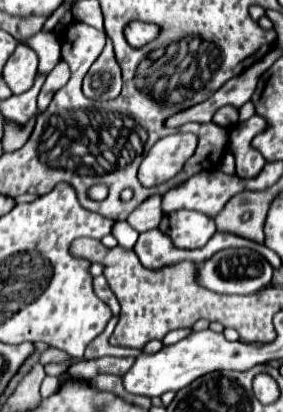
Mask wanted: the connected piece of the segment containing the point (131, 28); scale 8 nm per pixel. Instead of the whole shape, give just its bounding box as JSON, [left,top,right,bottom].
[125,21,159,47]

